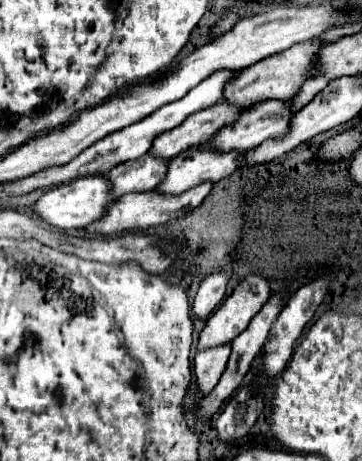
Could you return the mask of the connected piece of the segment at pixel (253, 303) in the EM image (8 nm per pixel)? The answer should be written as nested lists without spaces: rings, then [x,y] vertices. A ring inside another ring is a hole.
[[[248,275],[234,291],[232,295],[216,309],[216,313],[206,321],[206,327],[202,329],[200,333],[200,341],[198,341],[198,349],[206,349],[206,347],[218,347],[218,345],[224,345],[224,343],[230,343],[236,335],[240,335],[250,319],[260,311],[260,307],[268,301],[268,295],[270,295],[270,285],[268,285],[268,279],[260,277],[260,275]]]

